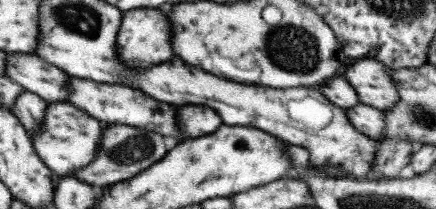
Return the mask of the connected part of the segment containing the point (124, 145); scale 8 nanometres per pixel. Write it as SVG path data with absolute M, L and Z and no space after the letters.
M105 124L101 149L99 149L95 161L92 161L84 169L74 171L71 176L67 177L74 177L99 189L132 179L157 163L168 152L163 139L164 137L149 131L149 129L131 127L131 125Z

